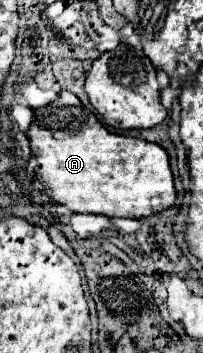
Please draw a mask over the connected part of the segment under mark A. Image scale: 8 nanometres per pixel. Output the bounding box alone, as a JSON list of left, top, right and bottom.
[27,91,177,219]

